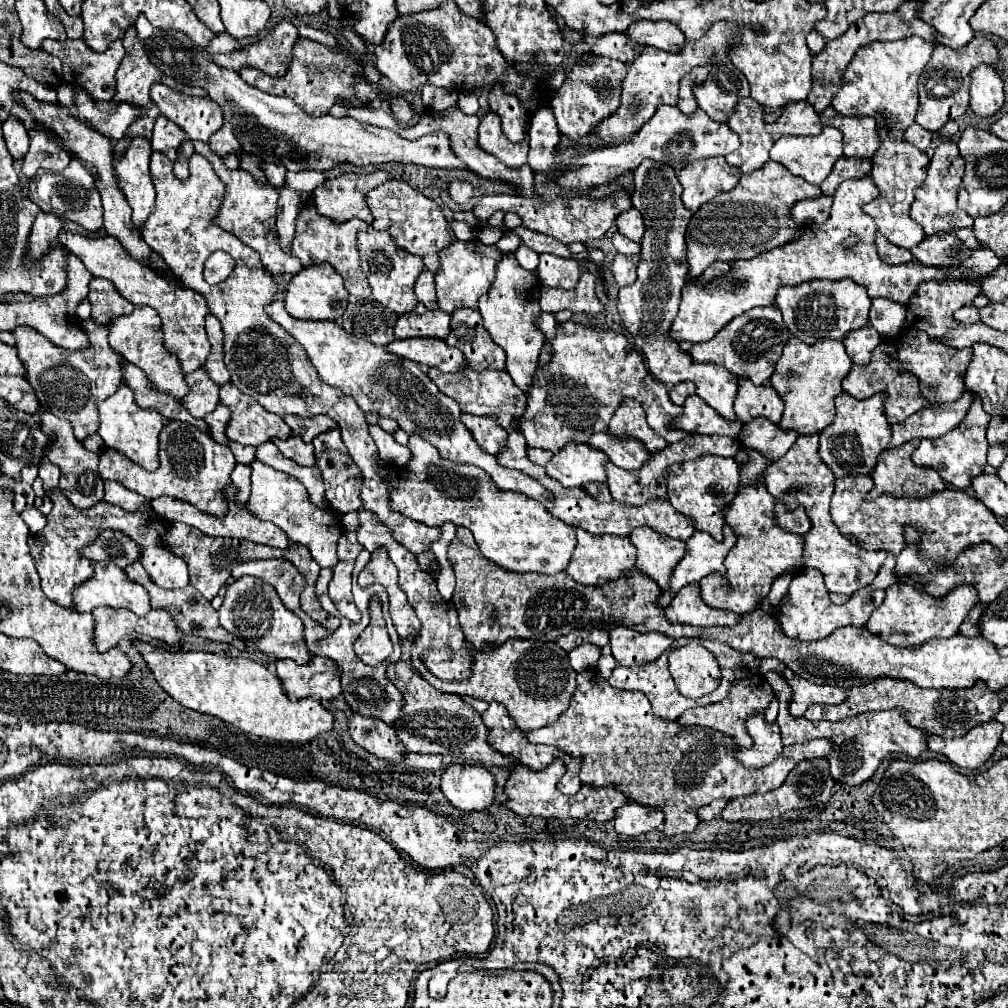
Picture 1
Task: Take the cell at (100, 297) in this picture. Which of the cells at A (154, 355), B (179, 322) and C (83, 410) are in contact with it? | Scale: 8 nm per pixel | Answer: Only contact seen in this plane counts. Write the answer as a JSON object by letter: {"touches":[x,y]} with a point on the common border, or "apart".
{"A":{"touches":[122,316]},"B":{"touches":[116,290]},"C":{"touches":[98,322]}}

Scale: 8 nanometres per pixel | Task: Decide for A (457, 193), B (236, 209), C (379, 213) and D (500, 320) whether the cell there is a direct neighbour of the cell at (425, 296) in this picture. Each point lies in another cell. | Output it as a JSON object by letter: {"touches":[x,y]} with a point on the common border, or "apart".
{"A":"apart","B":"apart","C":{"touches":[429,270]},"D":"apart"}

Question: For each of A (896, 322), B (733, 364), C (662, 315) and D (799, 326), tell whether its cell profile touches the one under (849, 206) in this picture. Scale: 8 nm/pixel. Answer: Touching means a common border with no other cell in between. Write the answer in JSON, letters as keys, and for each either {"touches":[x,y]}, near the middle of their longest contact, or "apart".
{"A":{"touches":[889,299]},"B":{"touches":[731,320]},"C":{"touches":[676,315]},"D":{"touches":[825,279]}}

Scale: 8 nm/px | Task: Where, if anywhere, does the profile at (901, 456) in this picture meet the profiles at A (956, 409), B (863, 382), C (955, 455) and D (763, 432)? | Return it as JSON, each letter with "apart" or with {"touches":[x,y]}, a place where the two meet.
{"A":{"touches":[904,443]},"B":"apart","C":{"touches":[925,466]},"D":"apart"}

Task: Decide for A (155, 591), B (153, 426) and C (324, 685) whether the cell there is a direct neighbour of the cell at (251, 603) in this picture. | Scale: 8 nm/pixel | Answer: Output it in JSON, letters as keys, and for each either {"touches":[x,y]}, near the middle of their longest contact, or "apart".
{"A":{"touches":[219,620]},"B":"apart","C":{"touches":[296,661]}}

